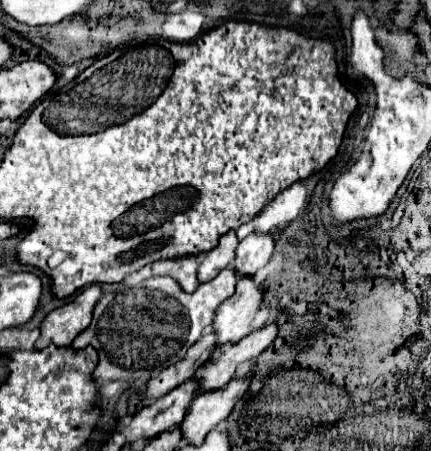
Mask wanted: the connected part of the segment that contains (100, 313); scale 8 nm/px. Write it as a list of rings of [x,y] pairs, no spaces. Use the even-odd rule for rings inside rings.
[[[233,268],[221,270],[213,280],[201,284],[195,292],[185,292],[177,280],[171,276],[153,276],[137,286],[127,284],[105,284],[103,298],[99,300],[99,306],[95,306],[93,322],[73,340],[73,348],[85,348],[93,346],[99,352],[99,364],[95,368],[95,380],[107,382],[107,380],[131,380],[131,382],[145,382],[153,376],[157,376],[163,368],[175,364],[177,360],[185,358],[187,348],[193,346],[201,332],[213,324],[213,318],[217,314],[217,308],[223,300],[227,300],[235,292],[237,272]]]

